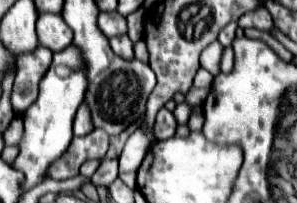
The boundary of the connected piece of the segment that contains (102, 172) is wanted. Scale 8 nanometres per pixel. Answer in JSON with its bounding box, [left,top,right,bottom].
[93,158,117,180]

